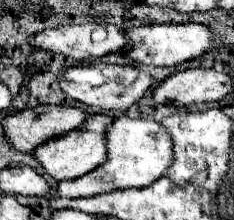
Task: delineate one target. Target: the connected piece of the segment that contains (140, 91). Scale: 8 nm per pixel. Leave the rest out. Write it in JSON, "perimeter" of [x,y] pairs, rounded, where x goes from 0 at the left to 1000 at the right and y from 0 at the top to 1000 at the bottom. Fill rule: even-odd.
{"perimeter":[[[402,286],[402,295],[333,295],[299,305],[256,341],[256,395],[265,414],[333,450],[368,477],[427,486],[427,495],[487,495],[487,505],[538,505],[556,477],[590,468],[615,423],[650,395],[658,359],[641,332],[598,323],[556,295],[462,295],[462,286]]]}

